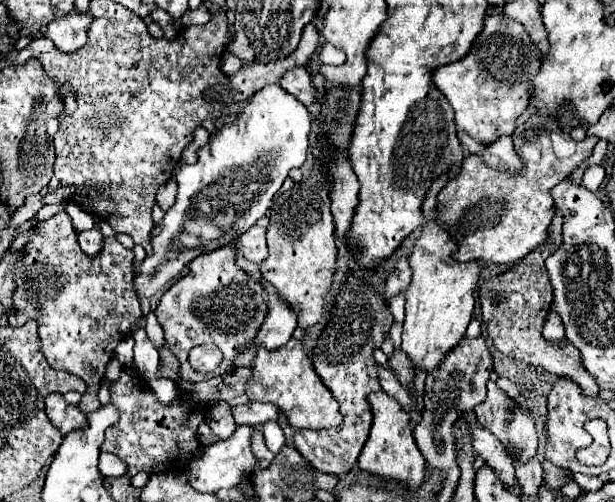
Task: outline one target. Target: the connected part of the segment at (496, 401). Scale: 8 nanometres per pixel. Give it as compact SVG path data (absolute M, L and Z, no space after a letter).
M489 380L487 383L487 399L475 407L477 419L481 427L487 427L493 435L497 435L507 453L521 453L519 459L527 461L535 455L537 449L537 435L535 435L535 425L533 425L533 417L529 413L529 409L521 407L515 399L511 399L505 391L501 391L495 382Z

